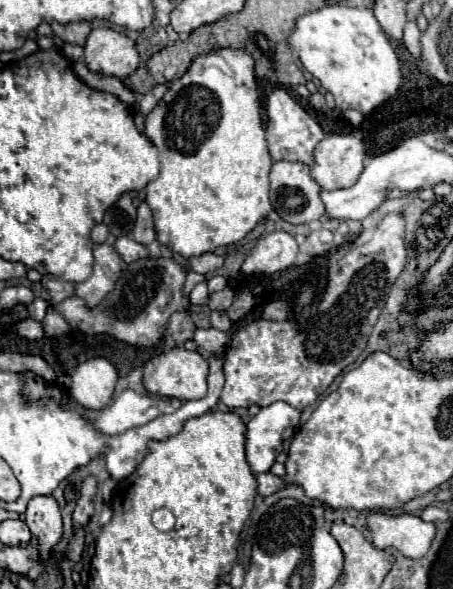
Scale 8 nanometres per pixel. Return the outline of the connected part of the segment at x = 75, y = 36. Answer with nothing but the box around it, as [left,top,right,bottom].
[50,21,90,45]

